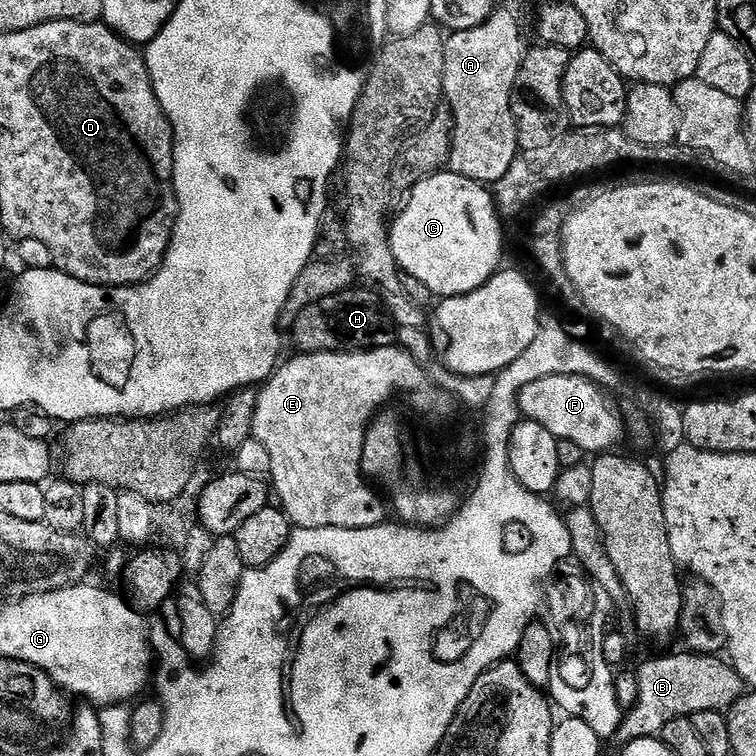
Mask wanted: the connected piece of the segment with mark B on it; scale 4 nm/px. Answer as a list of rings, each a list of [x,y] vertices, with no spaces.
[[[679,650],[673,656],[656,656],[648,660],[636,672],[636,701],[632,709],[623,713],[623,720],[617,730],[614,740],[617,745],[632,744],[635,740],[659,737],[662,726],[666,722],[674,722],[676,716],[691,718],[694,714],[702,714],[702,710],[714,710],[727,713],[728,709],[738,702],[738,698],[745,695],[744,679],[736,673],[735,668],[727,659],[716,654],[693,654],[687,650]]]

